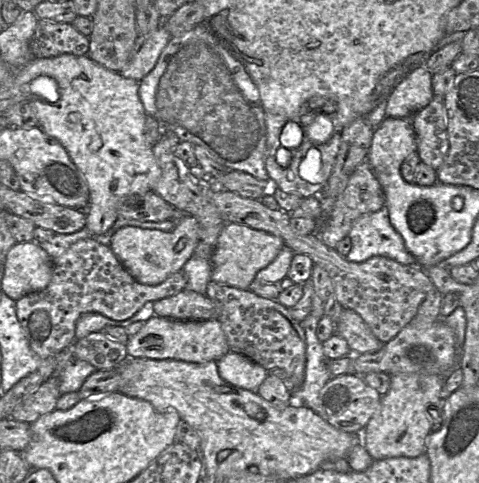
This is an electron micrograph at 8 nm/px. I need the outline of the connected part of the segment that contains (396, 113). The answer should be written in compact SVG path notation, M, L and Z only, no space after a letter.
M424 67L410 72L387 98L386 117L410 119L434 98L432 74Z

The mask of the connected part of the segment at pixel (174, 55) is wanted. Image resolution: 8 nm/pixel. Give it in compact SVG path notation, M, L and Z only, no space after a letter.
M205 24L172 37L155 67L139 81L139 98L146 115L153 116L163 131L173 131L180 142L202 146L219 164L270 182L265 168L266 124L259 89L244 65L234 57Z

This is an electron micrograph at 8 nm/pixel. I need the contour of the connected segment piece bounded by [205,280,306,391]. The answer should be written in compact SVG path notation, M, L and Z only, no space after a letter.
M212 280L207 284L205 294L216 307L217 320L231 352L246 356L267 371L283 369L287 373L287 379L283 382L290 391L303 384L306 366L305 333L288 308L250 290L241 290Z

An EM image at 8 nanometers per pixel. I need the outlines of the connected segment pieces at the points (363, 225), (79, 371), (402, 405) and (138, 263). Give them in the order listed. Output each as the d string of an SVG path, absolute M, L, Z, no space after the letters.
M386 205L377 212L358 217L348 237L352 248L346 259L351 262L360 263L373 256L383 256L403 265L417 265L403 237L392 226Z
M71 347L52 357L55 361L55 375L60 381L60 395L78 392L85 380L96 371L90 363L74 359Z
M397 373L390 377L389 390L382 396L378 411L361 434L361 441L374 461L392 457L415 458L425 453L432 425L429 408L447 397L443 394L443 377L440 375Z
M184 214L170 232L133 226L122 227L113 234L109 247L135 281L156 286L183 269L184 264L194 254L199 238L198 220L192 215Z

